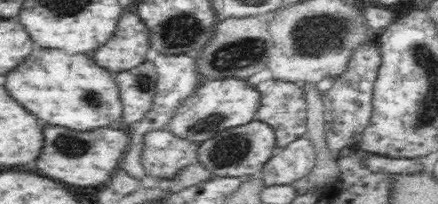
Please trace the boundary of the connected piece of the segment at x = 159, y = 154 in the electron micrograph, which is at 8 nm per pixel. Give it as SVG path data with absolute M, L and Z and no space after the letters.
M170 130L150 132L145 138L143 163L146 174L154 177L175 178L178 172L198 162L201 143L179 137Z

